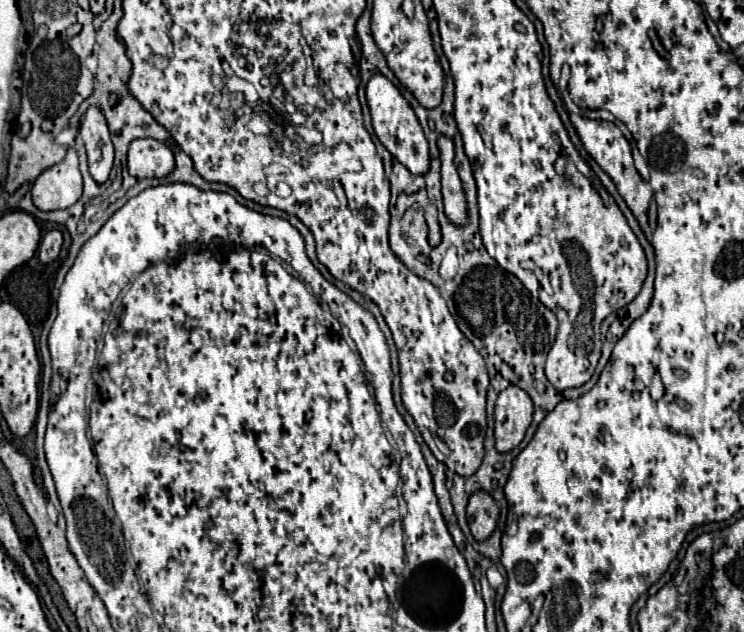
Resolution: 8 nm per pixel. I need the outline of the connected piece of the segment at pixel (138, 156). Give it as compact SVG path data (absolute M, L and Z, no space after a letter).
M137 138L129 144L127 168L135 178L163 178L175 166L173 152L159 140Z

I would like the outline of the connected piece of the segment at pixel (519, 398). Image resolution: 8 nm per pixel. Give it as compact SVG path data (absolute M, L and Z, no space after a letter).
M517 386L503 390L495 402L495 448L509 452L519 446L533 418L531 398Z

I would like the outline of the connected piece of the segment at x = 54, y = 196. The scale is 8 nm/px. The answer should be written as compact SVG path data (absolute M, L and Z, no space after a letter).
M69 148L65 160L43 170L33 182L31 196L39 210L61 210L73 206L81 198L83 182L77 154Z

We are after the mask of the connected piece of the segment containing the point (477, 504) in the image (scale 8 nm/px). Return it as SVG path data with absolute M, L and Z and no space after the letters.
M475 492L467 504L467 522L473 538L477 542L487 540L493 534L497 520L499 520L499 508L495 500L485 492Z

